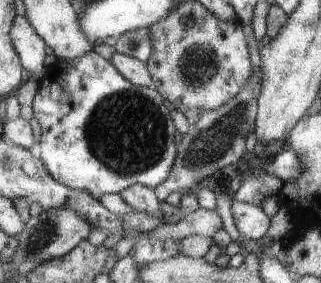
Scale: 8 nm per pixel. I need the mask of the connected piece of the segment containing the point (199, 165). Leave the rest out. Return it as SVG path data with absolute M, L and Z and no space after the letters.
M261 69L253 72L250 83L235 97L215 110L203 110L199 121L189 125L188 133L183 135L179 145L179 157L170 177L155 187L156 197L162 202L174 191L188 194L208 175L220 171L222 167L240 161L246 151L244 139L254 131L257 118L257 97L261 90Z

